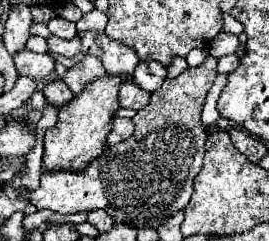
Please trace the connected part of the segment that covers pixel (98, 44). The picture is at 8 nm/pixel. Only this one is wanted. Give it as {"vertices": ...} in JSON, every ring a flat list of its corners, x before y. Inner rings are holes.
{"vertices":[[86,31,86,33,78,33,82,39,82,51,88,55,94,55,102,61,106,73,110,75,120,75,122,79,132,79,134,69,138,67,138,55,110,39,106,33,94,33,94,31]]}

